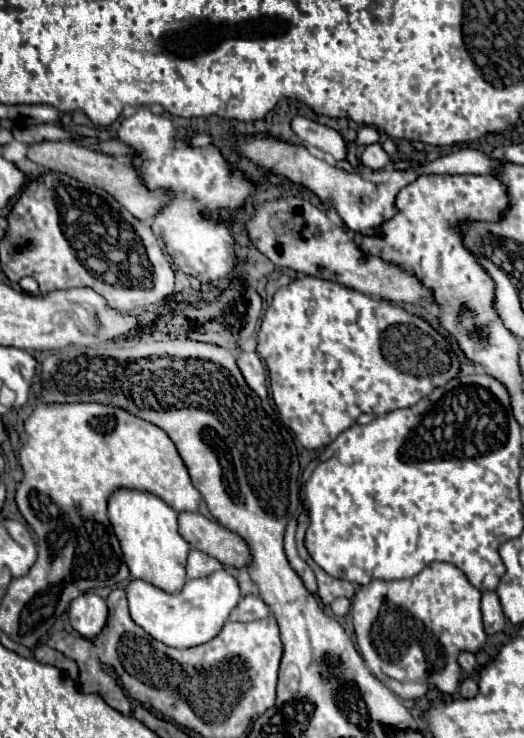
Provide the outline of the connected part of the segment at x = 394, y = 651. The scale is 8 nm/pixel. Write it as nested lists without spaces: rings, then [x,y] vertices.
[[[437,561],[411,579],[399,579],[399,581],[375,579],[369,585],[359,587],[359,591],[353,597],[351,613],[355,625],[355,639],[365,659],[365,665],[399,699],[415,701],[425,697],[429,689],[437,689],[443,695],[453,695],[463,677],[461,667],[457,663],[459,653],[461,651],[477,653],[487,641],[487,635],[483,631],[479,601],[481,601],[481,591],[467,581],[461,569],[457,569],[451,563],[437,563]]]

